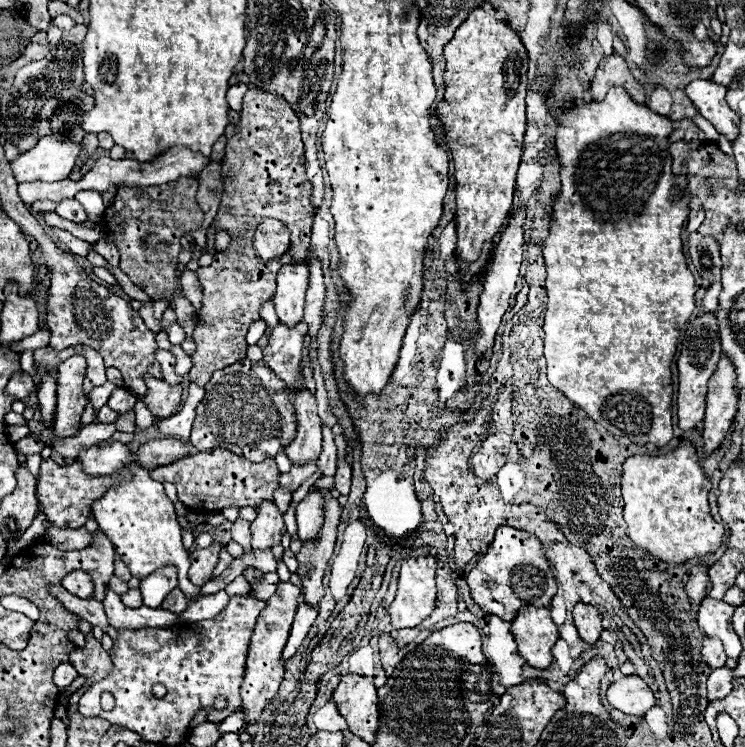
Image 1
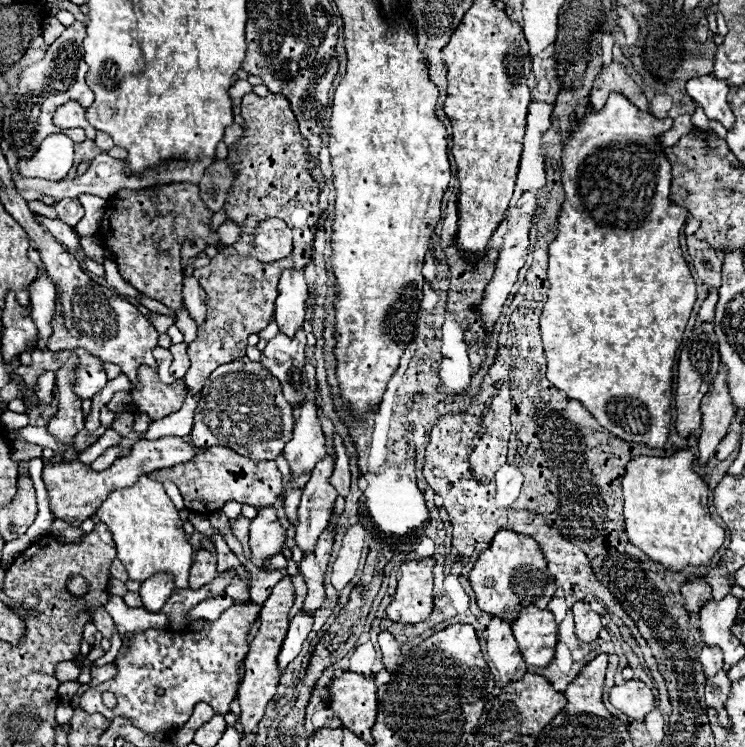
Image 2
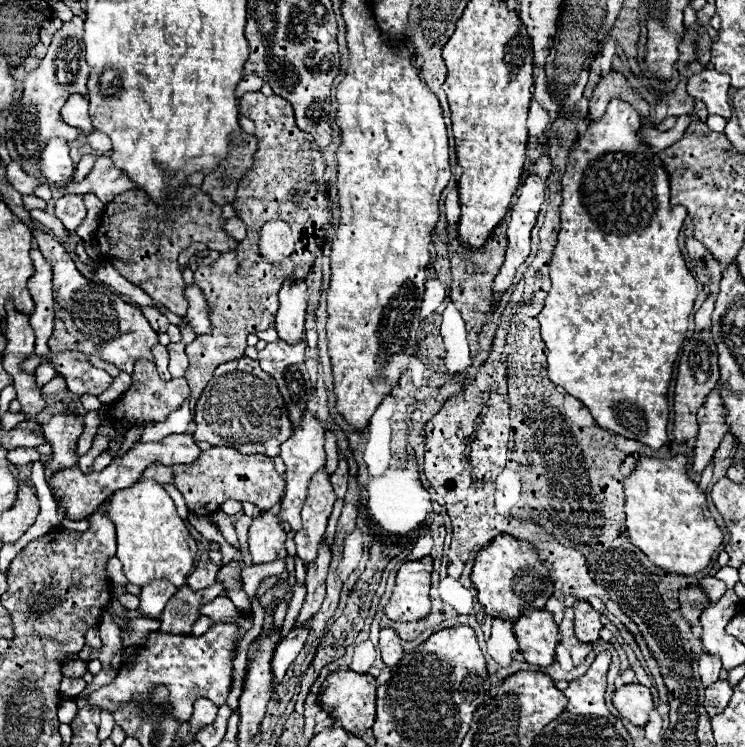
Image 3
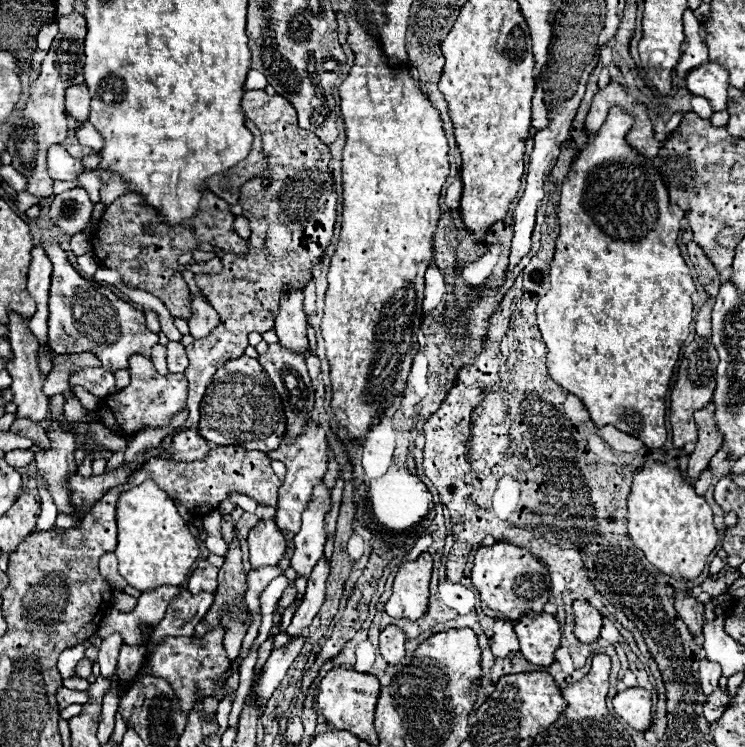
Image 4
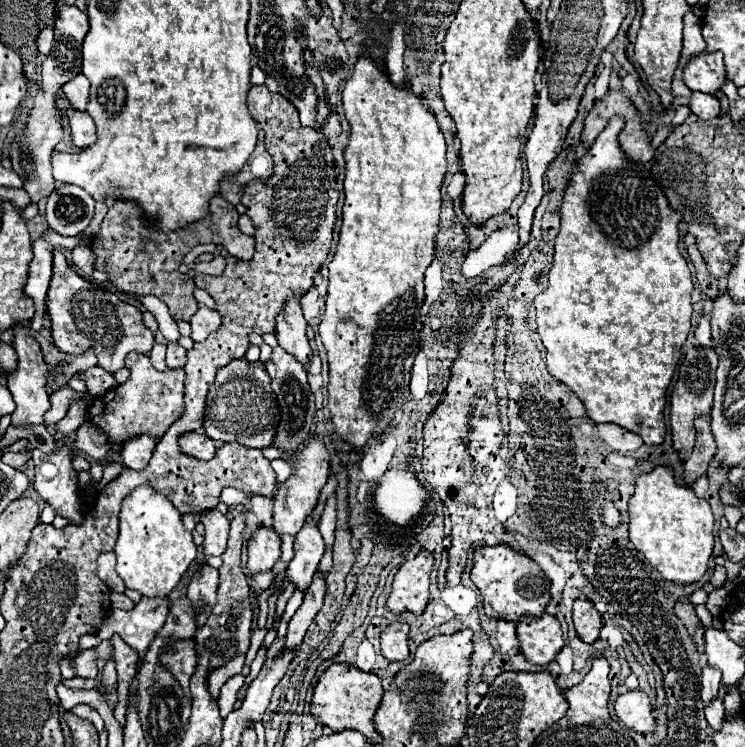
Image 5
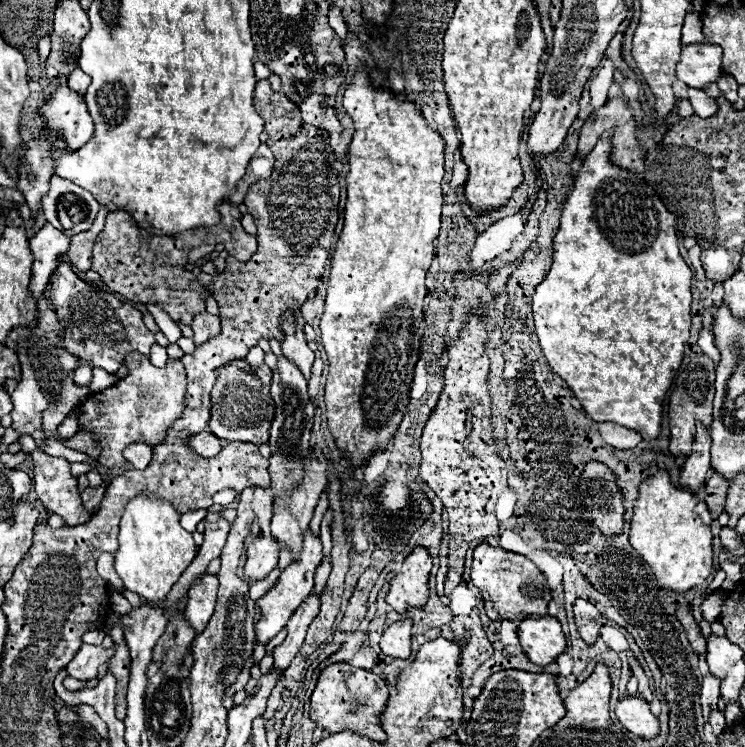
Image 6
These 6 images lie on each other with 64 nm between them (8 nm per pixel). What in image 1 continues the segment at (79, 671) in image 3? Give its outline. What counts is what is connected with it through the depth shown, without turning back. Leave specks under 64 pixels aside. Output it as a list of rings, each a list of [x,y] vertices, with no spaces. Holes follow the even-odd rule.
[[[66,662],[66,664],[60,664],[60,666],[56,668],[56,672],[54,672],[54,682],[56,682],[56,686],[58,686],[60,690],[66,690],[76,676],[78,676],[78,672],[72,668],[72,664]]]

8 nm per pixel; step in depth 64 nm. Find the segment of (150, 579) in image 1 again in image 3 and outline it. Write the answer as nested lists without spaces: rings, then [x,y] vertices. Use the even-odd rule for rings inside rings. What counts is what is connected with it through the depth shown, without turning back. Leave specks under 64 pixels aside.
[[[152,580],[140,592],[140,612],[148,618],[158,618],[166,602],[174,596],[176,586],[168,580]]]

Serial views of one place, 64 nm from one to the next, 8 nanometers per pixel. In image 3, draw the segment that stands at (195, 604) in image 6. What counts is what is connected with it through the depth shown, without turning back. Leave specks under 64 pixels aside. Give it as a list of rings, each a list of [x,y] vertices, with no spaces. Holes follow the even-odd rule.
[[[204,552],[204,554],[198,558],[198,562],[196,562],[194,572],[188,576],[188,588],[192,588],[192,590],[202,590],[202,588],[214,584],[218,570],[220,570],[220,568],[210,560],[208,552]]]

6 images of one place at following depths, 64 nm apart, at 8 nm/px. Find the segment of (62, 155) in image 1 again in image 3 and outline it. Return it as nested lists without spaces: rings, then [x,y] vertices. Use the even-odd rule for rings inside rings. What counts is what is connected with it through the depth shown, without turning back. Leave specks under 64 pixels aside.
[[[52,138],[46,142],[38,168],[44,178],[54,182],[68,182],[72,178],[72,159],[69,155],[69,147],[62,143],[62,138]]]

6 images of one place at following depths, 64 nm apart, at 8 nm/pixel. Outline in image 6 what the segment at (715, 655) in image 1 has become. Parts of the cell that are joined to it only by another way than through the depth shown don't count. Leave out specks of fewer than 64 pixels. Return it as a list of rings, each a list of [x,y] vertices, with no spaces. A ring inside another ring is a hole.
[[[706,674],[704,682],[702,682],[702,690],[700,690],[700,702],[702,702],[702,710],[704,710],[704,720],[708,722],[710,712],[716,708],[716,702],[720,698],[720,680],[714,674]]]

